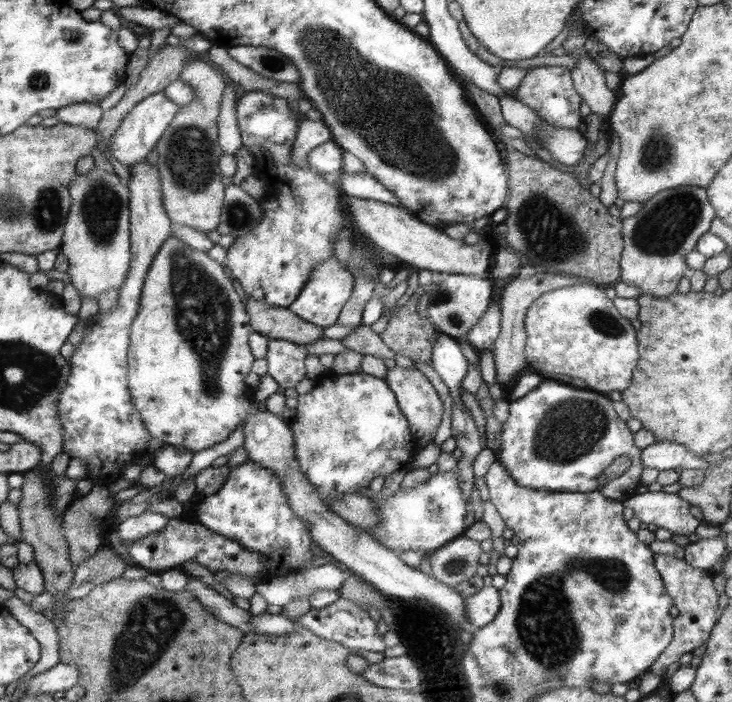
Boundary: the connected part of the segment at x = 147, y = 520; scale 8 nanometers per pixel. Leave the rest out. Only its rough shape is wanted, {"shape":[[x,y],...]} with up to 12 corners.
{"shape":[[143,511],[117,524],[117,536],[133,542],[160,531],[168,518]]}

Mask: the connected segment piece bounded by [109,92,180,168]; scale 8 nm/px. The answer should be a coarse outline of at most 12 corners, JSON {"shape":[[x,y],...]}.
{"shape":[[162,92],[141,100],[110,138],[111,156],[135,166],[180,106]]}

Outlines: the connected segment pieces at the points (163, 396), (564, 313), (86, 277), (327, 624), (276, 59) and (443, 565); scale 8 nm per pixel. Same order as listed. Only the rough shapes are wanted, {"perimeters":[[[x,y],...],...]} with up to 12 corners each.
{"perimeters":[[[169,235],[128,332],[150,438],[193,452],[251,406],[251,319]],[[603,289],[543,293],[524,318],[533,372],[630,385],[636,331]],[[94,164],[68,186],[59,249],[80,298],[119,291],[128,187]],[[337,598],[295,620],[350,650],[383,653],[375,622]],[[232,46],[235,62],[277,83],[298,85],[297,66],[269,47]],[[453,542],[426,555],[432,578],[451,587],[476,575],[479,542]]]}

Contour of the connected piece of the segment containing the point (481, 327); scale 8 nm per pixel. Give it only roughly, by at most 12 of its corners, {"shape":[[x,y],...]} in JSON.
{"shape":[[500,304],[488,308],[463,338],[479,354],[497,338]]}

